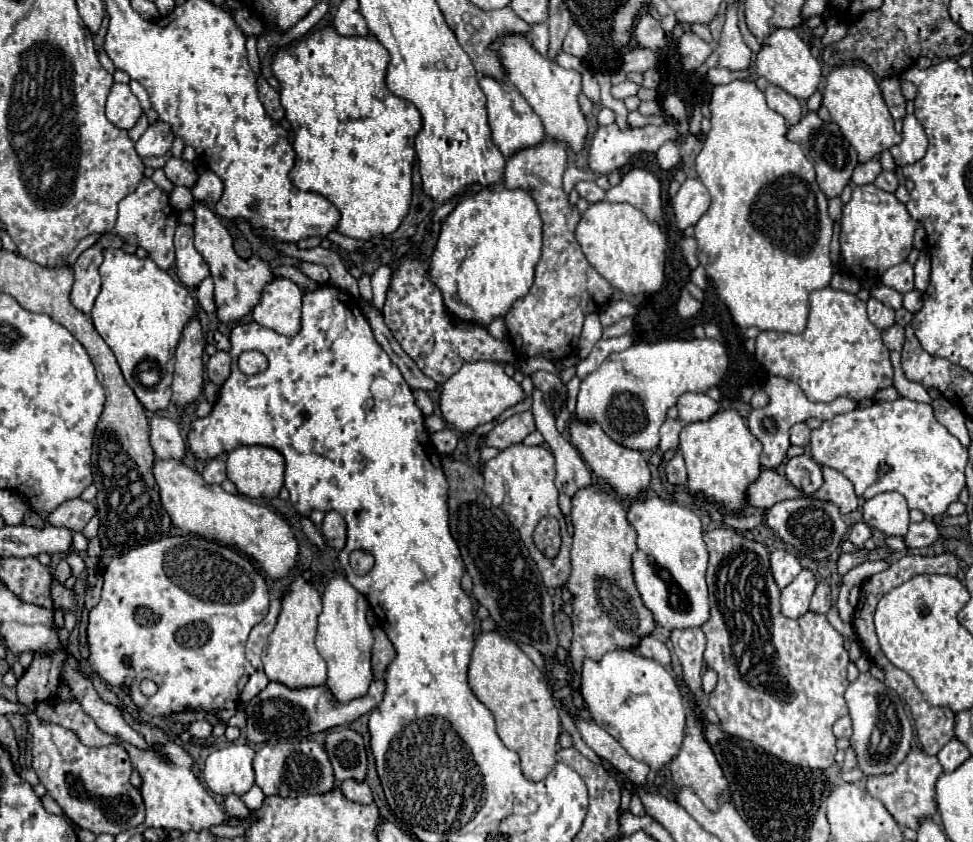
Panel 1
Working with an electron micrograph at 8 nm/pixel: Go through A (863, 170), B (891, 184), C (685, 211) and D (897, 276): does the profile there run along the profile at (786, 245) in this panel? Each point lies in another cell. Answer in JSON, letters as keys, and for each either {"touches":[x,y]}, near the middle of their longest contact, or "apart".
{"A":"apart","B":"apart","C":{"touches":[710,199]},"D":"apart"}

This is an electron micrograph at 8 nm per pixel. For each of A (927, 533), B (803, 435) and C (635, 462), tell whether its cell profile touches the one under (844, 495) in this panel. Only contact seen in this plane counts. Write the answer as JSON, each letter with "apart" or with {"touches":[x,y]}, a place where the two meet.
{"A":"apart","B":"apart","C":"apart"}

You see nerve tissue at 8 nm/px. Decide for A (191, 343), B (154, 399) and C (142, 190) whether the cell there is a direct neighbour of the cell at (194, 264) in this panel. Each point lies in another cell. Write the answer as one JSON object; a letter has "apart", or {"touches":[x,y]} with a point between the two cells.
{"A":"apart","B":{"touches":[184,284]},"C":{"touches":[173,244]}}

